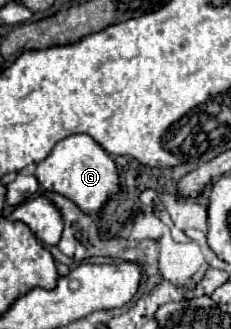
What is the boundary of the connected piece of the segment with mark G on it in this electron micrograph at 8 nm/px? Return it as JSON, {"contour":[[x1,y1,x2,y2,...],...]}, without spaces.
{"contour":[[73,134,63,138,51,154,37,164,35,178,39,180,39,186,49,192,63,194,71,202,75,202,83,214,99,214,103,206,119,194,121,180,117,174,117,164,113,158,87,134]]}

